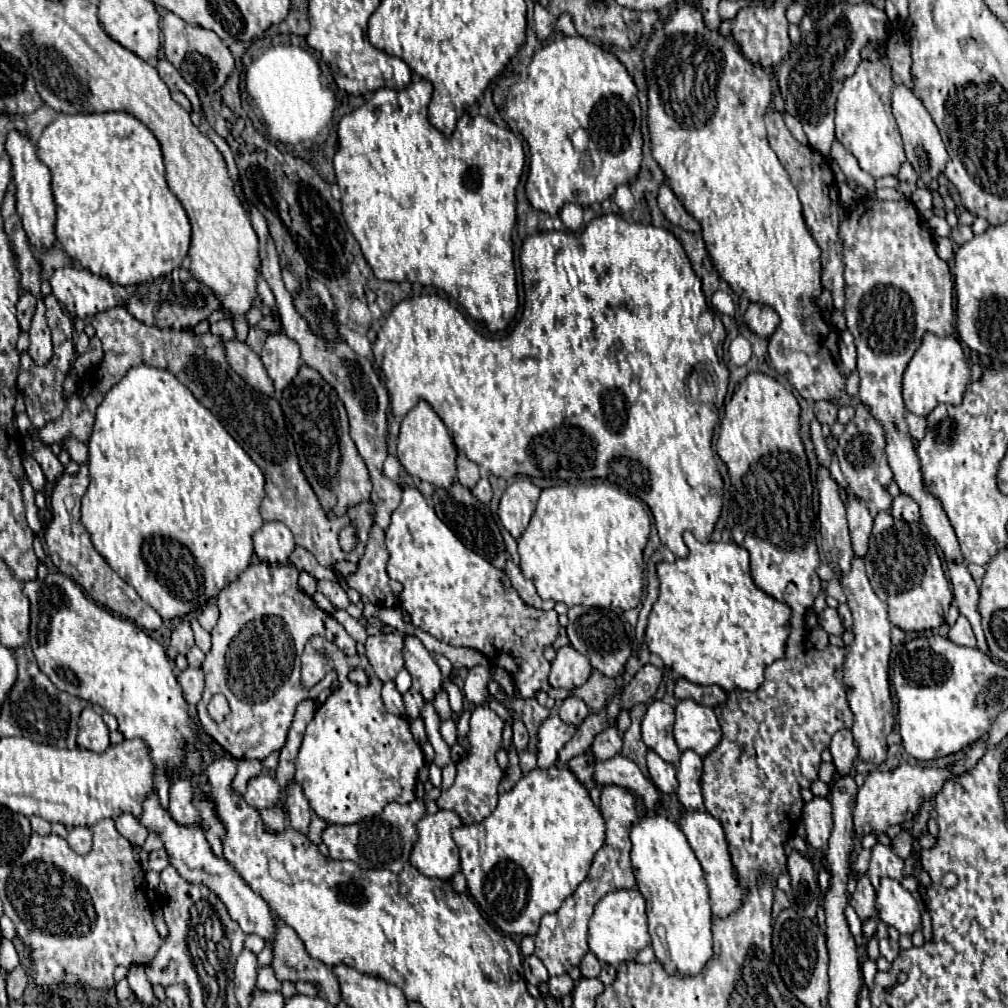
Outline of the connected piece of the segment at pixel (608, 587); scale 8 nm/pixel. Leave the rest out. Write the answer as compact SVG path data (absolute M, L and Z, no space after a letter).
M596 481L594 485L558 485L542 489L530 525L518 539L520 569L536 585L542 599L602 609L632 609L642 595L642 549L650 535L650 521L642 501L630 493Z

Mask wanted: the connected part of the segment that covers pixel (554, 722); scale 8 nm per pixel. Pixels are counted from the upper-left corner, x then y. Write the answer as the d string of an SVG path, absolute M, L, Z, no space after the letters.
M552 715L540 725L538 731L538 767L552 767L558 759L558 751L574 737L576 725L564 723L558 715Z

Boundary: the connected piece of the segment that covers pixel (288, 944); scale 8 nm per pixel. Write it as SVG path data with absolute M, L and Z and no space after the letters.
M276 917L276 939L272 945L274 961L272 969L280 981L306 981L318 987L318 995L326 999L332 1005L338 1005L340 1001L340 989L336 983L336 977L332 975L330 967L320 963L318 959L312 959L304 951L304 943L300 943L300 937L296 931L292 931L284 921Z

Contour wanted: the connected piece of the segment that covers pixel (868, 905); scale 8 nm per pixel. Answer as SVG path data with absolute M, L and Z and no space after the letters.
M862 875L856 883L856 891L850 897L850 905L854 907L854 911L858 913L858 917L862 921L866 921L868 917L876 915L876 907L874 907L874 887L868 879L868 875Z

